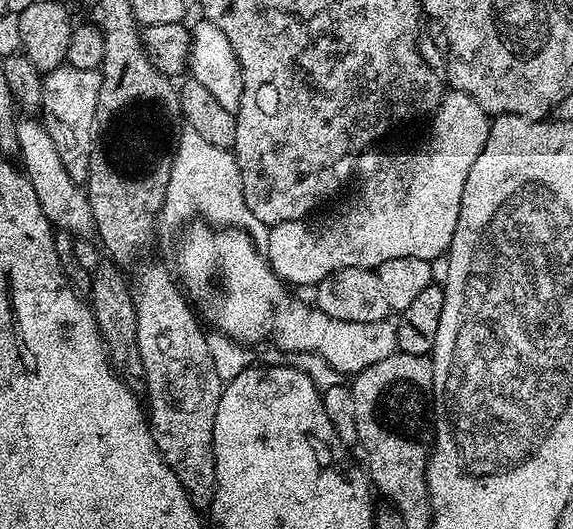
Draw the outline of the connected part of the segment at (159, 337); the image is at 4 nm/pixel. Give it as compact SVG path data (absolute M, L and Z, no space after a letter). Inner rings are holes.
M147 261L133 279L133 292L137 319L137 348L141 363L144 365L143 384L146 404L149 406L149 424L151 434L157 443L157 451L165 463L181 479L192 505L200 511L210 510L211 499L215 495L215 452L213 451L213 423L217 415L217 403L223 394L224 382L213 367L213 355L209 355L208 334L203 333L193 310L179 291L180 286L171 279L170 273L163 265Z

